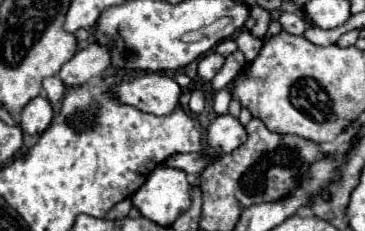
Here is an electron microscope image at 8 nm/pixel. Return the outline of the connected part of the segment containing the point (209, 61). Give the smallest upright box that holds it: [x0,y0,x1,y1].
[199,53,225,81]

